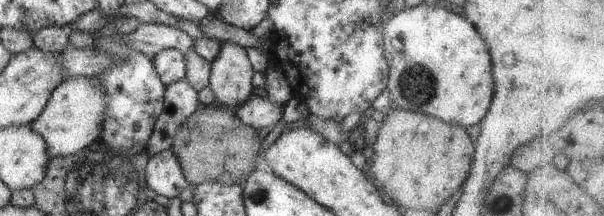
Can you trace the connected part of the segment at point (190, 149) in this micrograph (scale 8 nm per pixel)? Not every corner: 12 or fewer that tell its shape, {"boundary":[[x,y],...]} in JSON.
{"boundary":[[202,104],[170,149],[191,186],[243,185],[263,161],[259,130]]}

